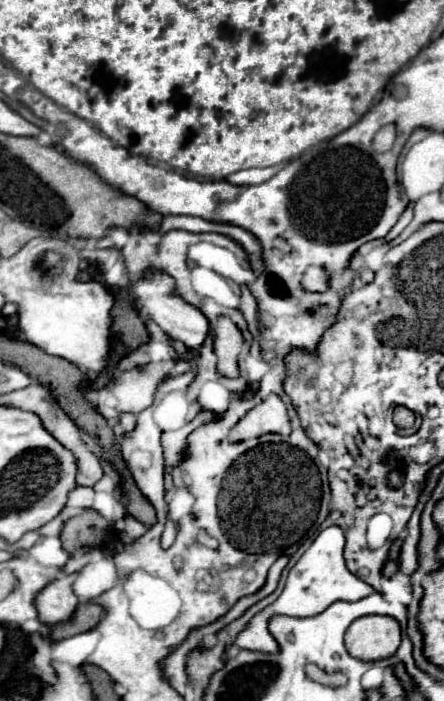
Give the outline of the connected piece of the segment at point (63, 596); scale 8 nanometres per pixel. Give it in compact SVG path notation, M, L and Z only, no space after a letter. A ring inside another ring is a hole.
M61 574L35 596L35 608L43 624L65 622L65 618L73 614L77 606L77 596L73 594L71 588L73 582L75 582L75 574Z

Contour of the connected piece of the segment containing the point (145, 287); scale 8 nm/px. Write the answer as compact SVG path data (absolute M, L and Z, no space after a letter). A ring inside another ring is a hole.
M151 270L147 272L147 276L143 276L133 286L133 292L139 298L143 312L147 312L173 340L183 342L187 348L199 348L207 336L207 328L209 328L207 318L195 306L191 306L183 298L179 298L173 290L175 290L175 282L173 282L173 278L169 278L169 274L151 272Z

